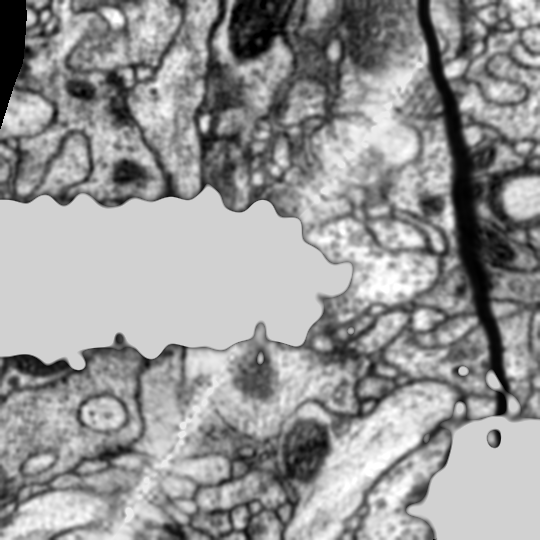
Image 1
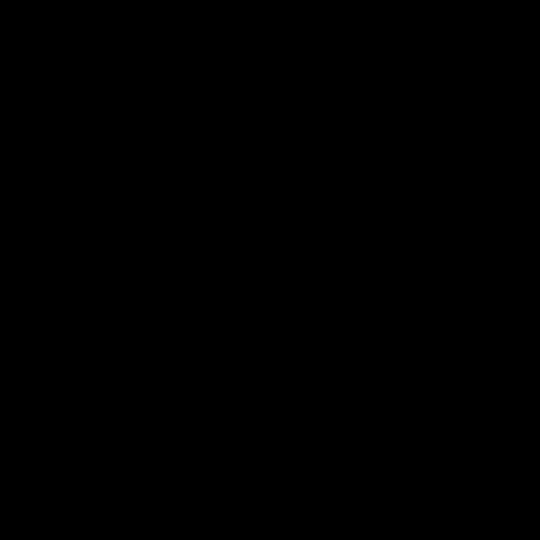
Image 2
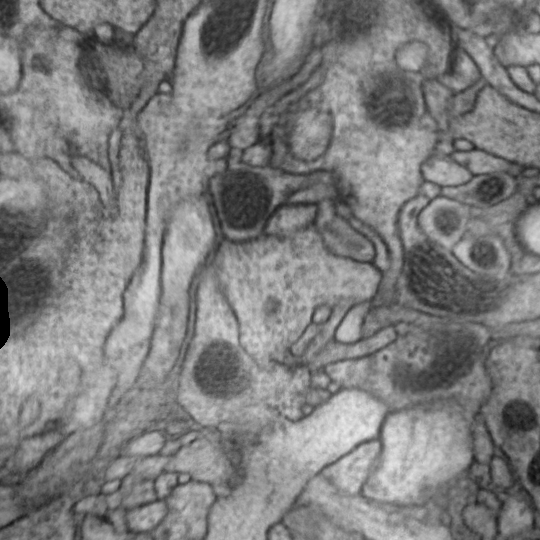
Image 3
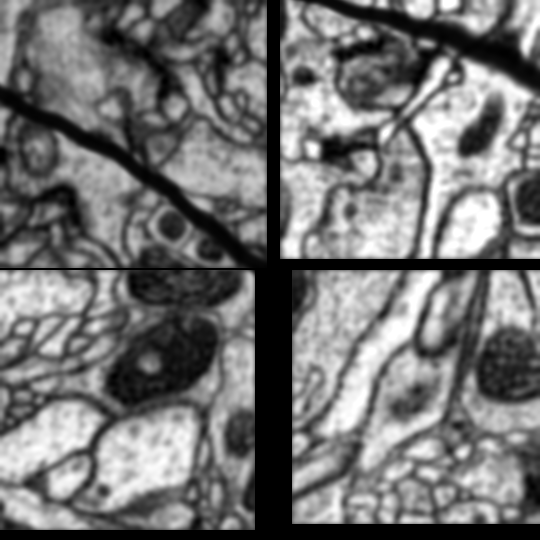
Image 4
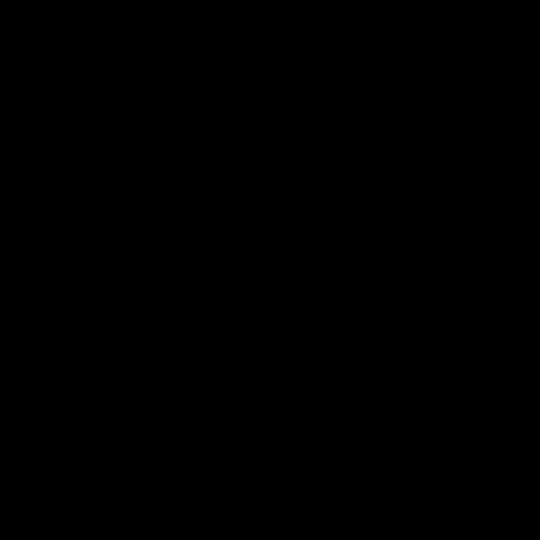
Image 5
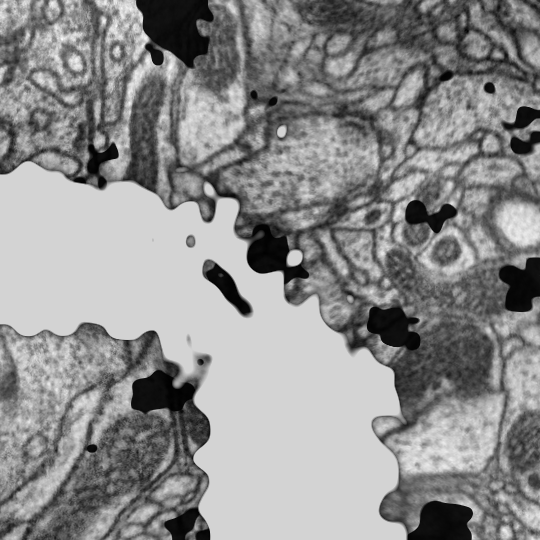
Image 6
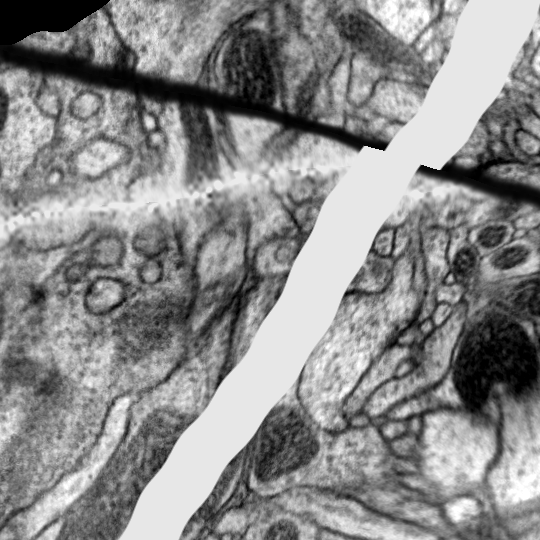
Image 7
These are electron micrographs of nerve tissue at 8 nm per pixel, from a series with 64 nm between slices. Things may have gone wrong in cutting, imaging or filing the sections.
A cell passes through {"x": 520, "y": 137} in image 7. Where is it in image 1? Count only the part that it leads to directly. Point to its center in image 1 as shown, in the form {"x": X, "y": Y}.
{"x": 534, "y": 38}

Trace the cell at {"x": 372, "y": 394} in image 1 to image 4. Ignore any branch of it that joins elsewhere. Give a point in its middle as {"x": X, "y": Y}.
{"x": 17, "y": 411}

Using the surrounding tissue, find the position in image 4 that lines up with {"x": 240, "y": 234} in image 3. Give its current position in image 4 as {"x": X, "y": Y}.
{"x": 531, "y": 229}

